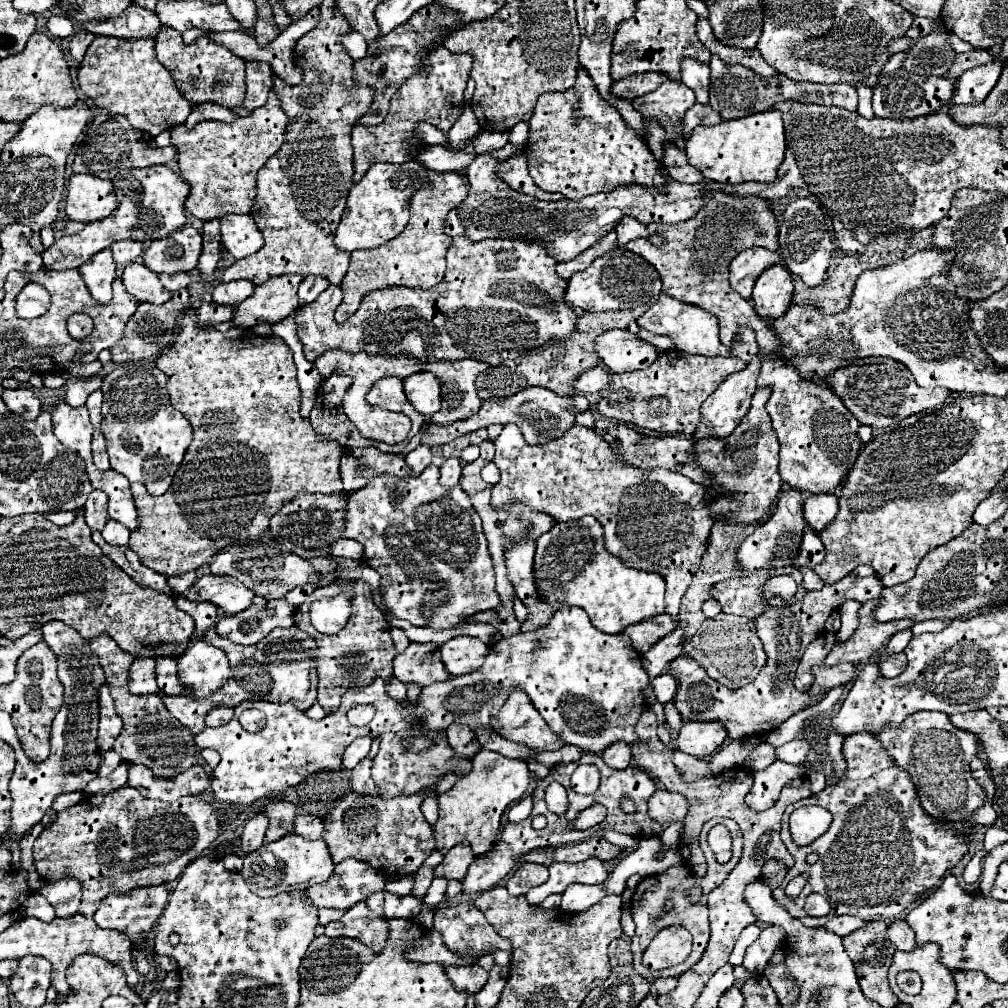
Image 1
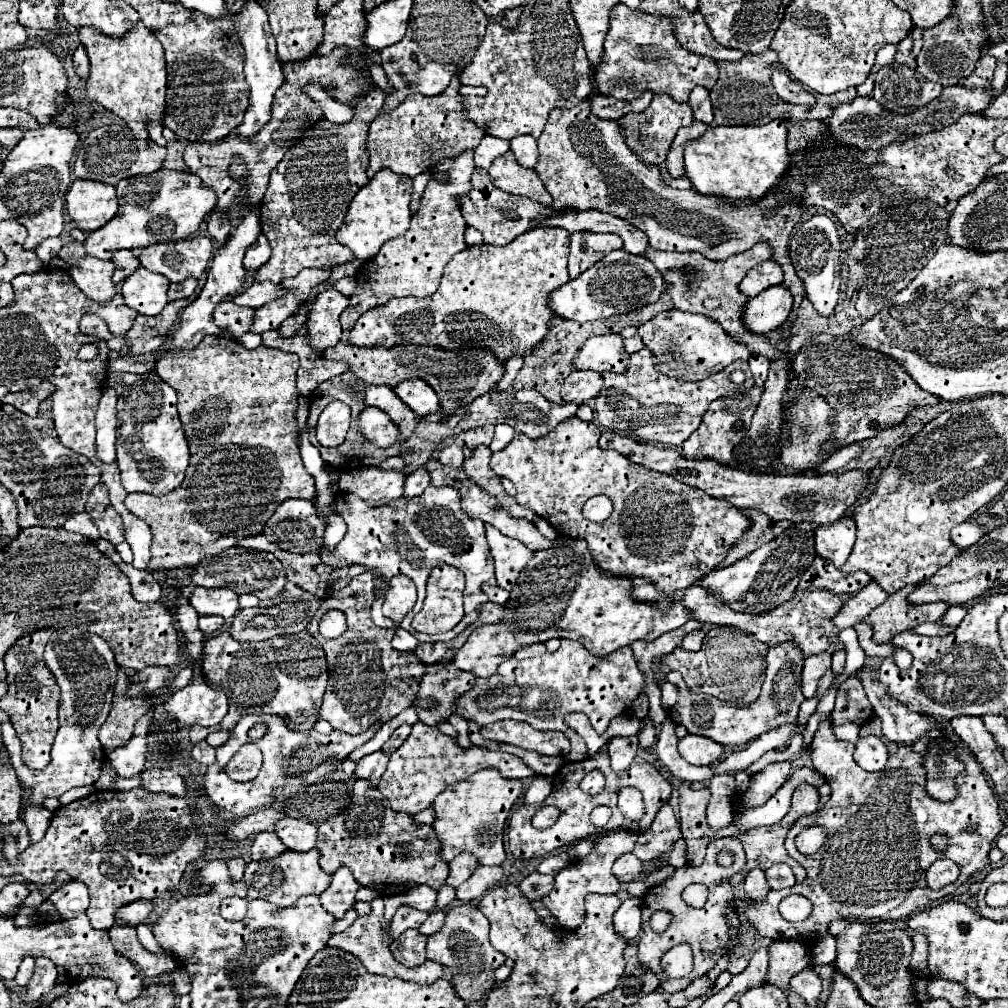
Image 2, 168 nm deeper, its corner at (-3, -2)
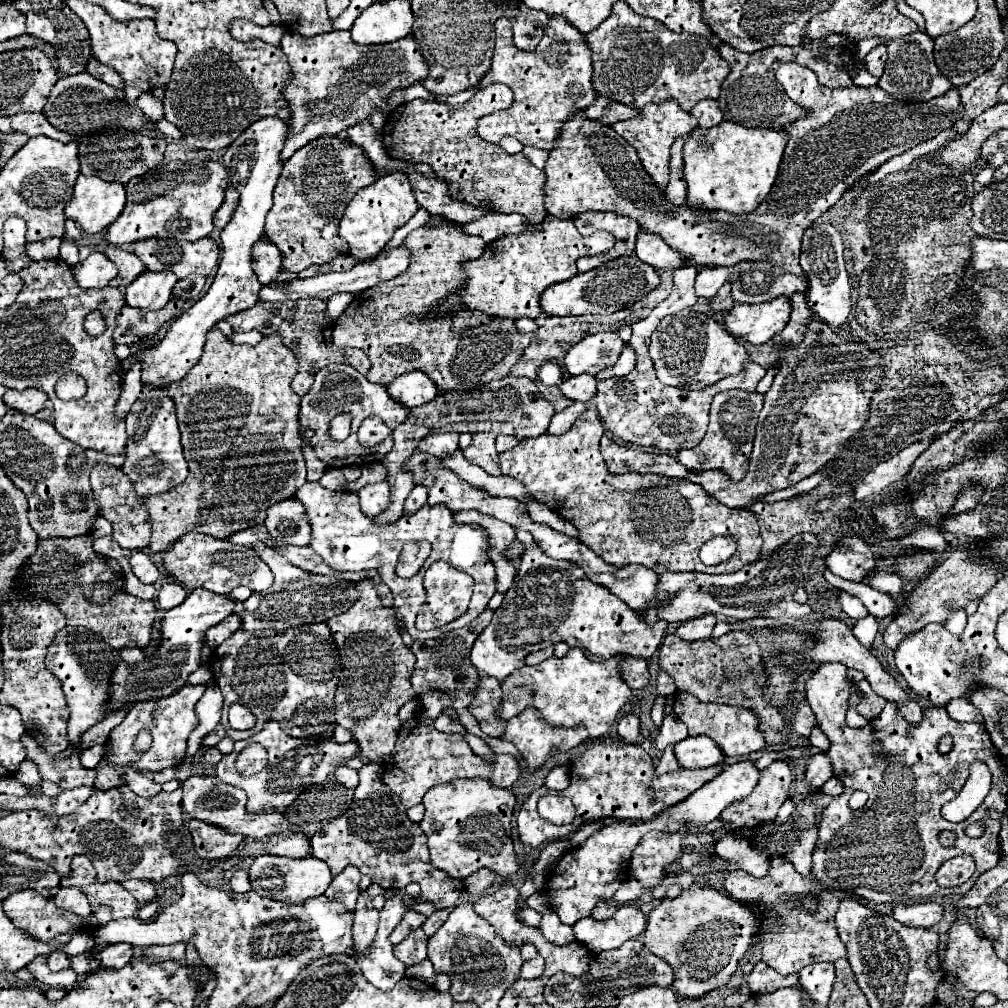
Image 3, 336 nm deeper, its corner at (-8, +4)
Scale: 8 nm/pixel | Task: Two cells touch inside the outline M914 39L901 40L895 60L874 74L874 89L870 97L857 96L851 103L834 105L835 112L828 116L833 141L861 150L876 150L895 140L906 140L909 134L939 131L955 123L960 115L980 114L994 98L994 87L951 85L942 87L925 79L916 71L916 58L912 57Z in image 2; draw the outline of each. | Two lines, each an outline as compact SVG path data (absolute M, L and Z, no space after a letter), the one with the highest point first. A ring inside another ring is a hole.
M914 39L901 40L898 44L895 60L874 74L874 89L872 97L881 107L896 112L896 114L910 114L929 104L930 101L937 99L942 95L943 88L940 83L935 83L925 79L921 73L916 71L916 58L912 57L911 49L913 48Z
M963 84L951 85L951 87L943 88L942 95L930 101L925 107L905 115L884 109L872 96L857 96L851 103L834 105L834 114L828 116L826 120L834 142L861 150L876 150L895 140L906 140L909 134L919 135L939 131L955 123L960 115L980 114L981 111L987 109L994 94L993 86L983 88L963 86Z

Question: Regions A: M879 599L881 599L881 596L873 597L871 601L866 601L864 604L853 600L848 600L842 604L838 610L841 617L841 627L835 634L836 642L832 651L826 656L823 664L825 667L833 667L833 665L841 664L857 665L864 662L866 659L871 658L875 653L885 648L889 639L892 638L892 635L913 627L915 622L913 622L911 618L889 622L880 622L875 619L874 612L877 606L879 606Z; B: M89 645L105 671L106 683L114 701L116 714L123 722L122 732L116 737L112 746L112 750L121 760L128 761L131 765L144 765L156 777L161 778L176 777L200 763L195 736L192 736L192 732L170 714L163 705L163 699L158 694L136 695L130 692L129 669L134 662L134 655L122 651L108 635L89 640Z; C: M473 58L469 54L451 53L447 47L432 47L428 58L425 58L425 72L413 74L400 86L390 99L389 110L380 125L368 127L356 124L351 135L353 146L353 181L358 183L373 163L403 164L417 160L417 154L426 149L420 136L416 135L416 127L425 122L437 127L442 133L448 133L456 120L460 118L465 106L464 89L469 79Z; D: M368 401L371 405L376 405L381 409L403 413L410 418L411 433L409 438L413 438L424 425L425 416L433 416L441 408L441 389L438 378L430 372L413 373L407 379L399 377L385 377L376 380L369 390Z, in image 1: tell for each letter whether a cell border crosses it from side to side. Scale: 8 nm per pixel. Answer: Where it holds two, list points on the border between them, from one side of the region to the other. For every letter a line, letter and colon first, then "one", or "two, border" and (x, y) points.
A: two, border (861, 604), (858, 609), (859, 620), (852, 634), (845, 641), (836, 641)
B: one
C: one
D: two, border (403, 379), (402, 387), (405, 397), (424, 416)

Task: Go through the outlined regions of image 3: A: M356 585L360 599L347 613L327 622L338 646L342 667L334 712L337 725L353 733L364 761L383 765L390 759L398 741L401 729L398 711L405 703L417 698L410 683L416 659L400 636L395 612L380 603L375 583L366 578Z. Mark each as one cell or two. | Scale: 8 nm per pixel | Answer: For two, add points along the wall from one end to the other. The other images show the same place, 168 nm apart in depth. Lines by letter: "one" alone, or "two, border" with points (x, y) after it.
A: one

